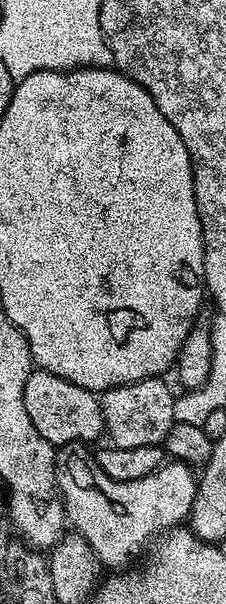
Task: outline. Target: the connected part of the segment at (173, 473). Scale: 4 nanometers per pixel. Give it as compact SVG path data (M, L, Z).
M67 443L57 450L58 495L64 504L67 522L76 526L73 527L75 534L88 542L101 564L105 568L112 567L108 569L124 569L131 559L139 557L144 546L147 548L191 516L198 475L185 463L168 461L150 473L150 477L119 483L102 473L95 454L88 450L82 443Z

